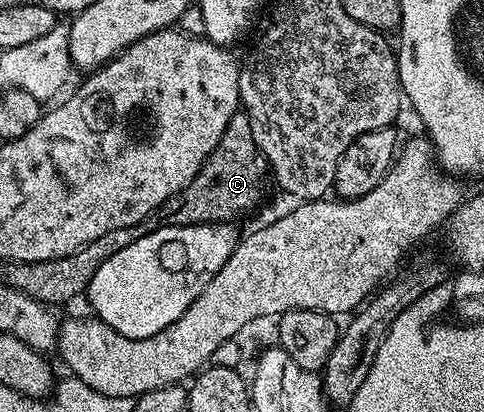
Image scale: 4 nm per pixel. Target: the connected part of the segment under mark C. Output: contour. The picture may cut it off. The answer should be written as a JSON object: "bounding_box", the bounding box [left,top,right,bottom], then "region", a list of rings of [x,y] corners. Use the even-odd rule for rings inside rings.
{"bounding_box":[160,112,272,226],"region":[[[244,112],[236,113],[232,120],[228,120],[228,128],[224,128],[224,136],[220,136],[220,144],[208,156],[208,160],[200,168],[197,176],[181,190],[174,194],[164,205],[160,207],[161,225],[164,226],[199,226],[209,222],[233,223],[234,218],[254,210],[266,198],[266,189],[272,186],[272,175],[266,158],[256,148],[256,140],[252,140],[252,128],[250,117]]]}

